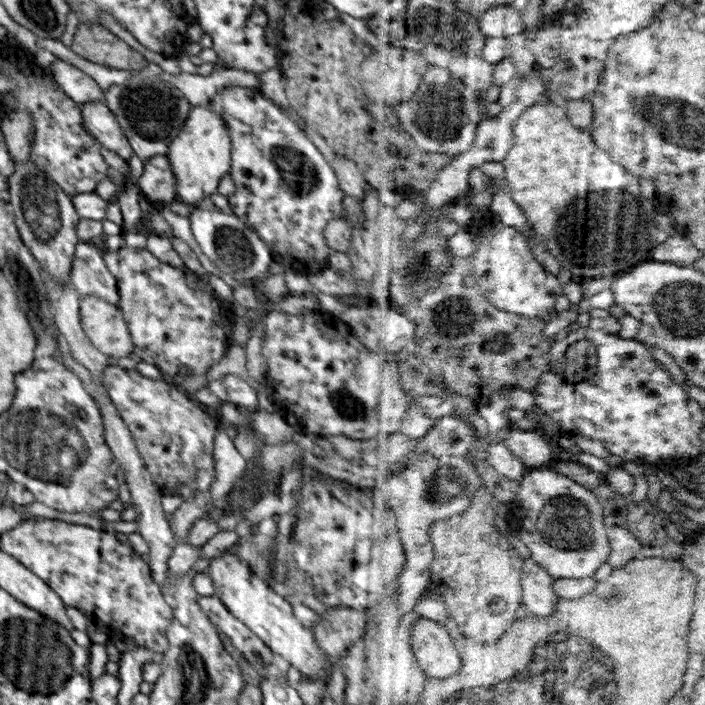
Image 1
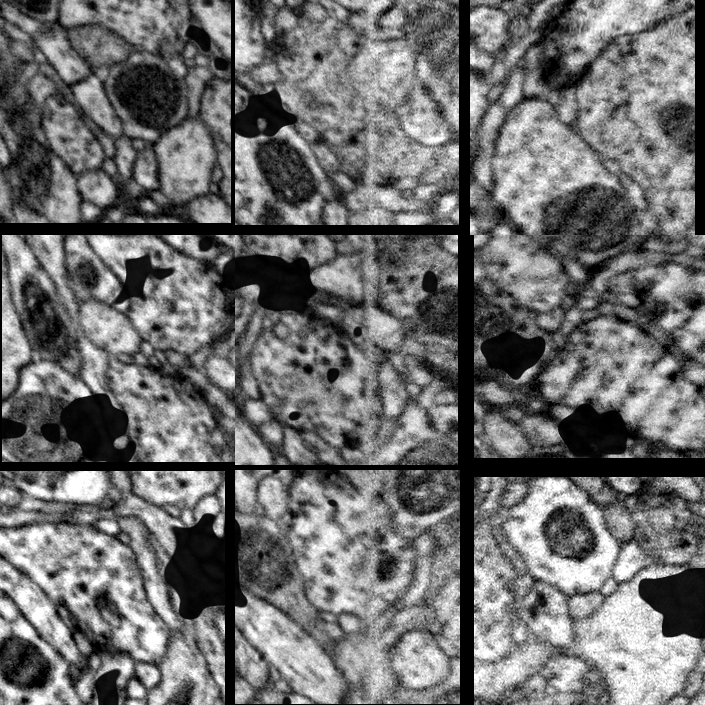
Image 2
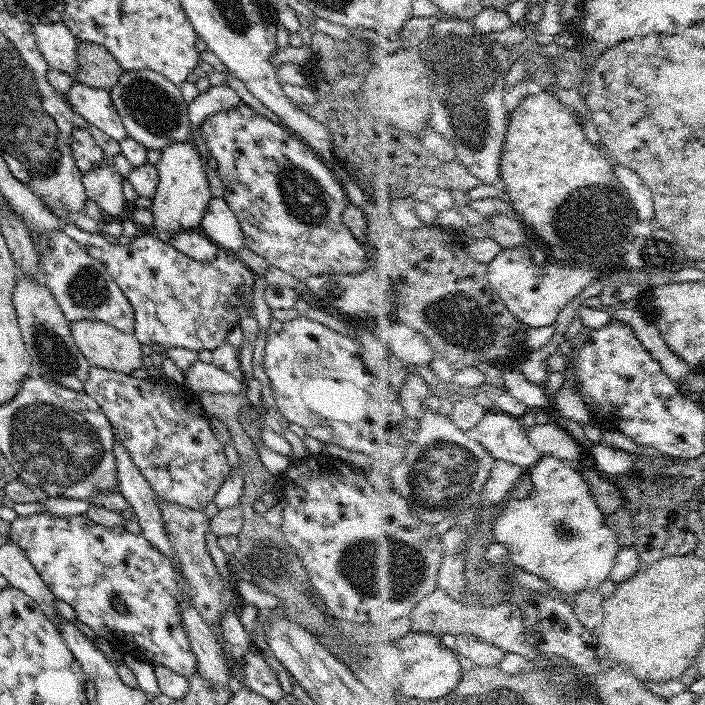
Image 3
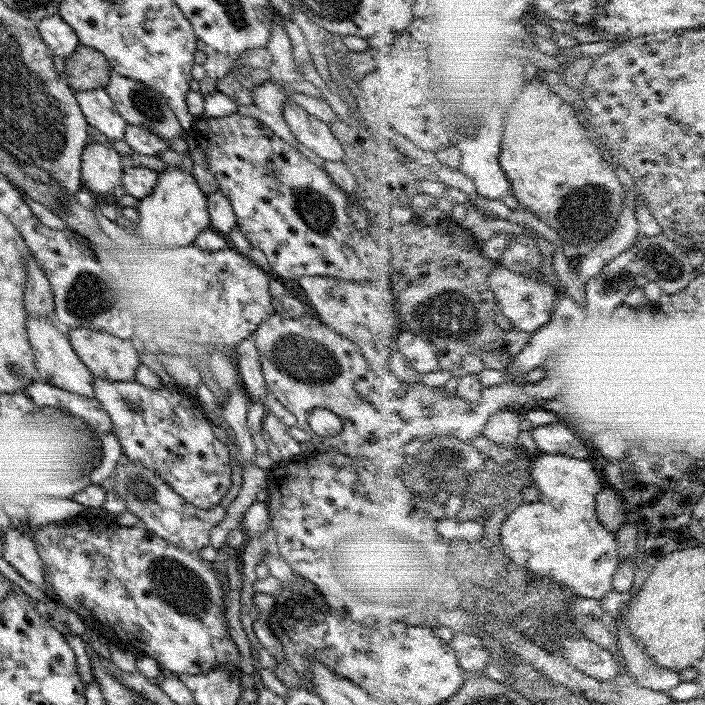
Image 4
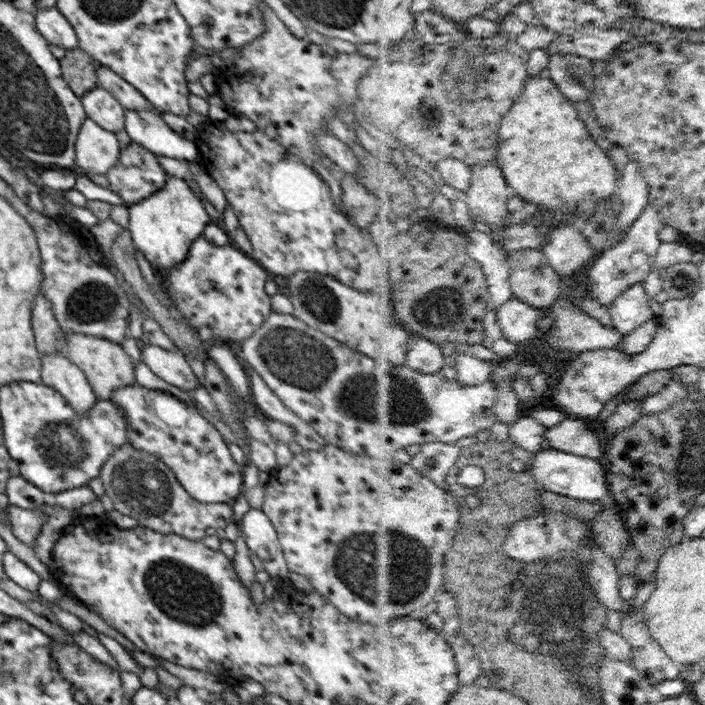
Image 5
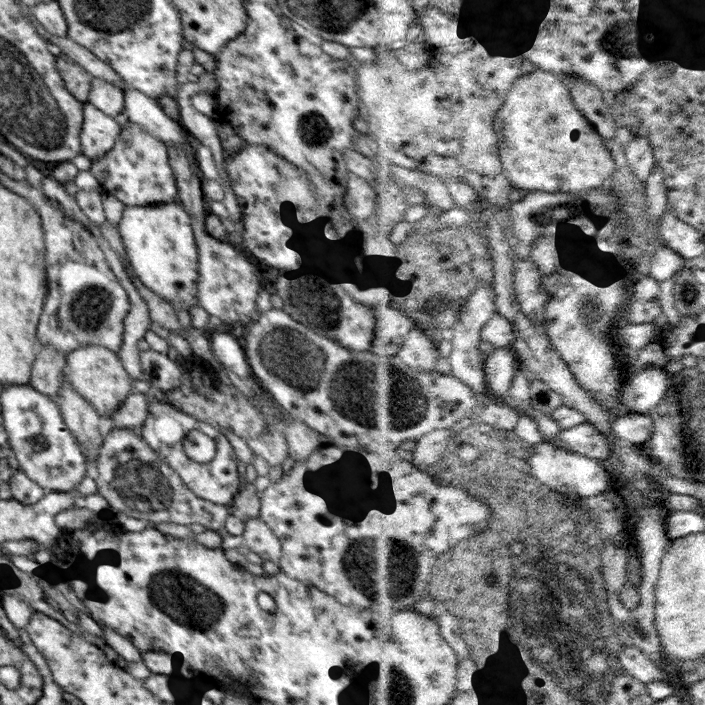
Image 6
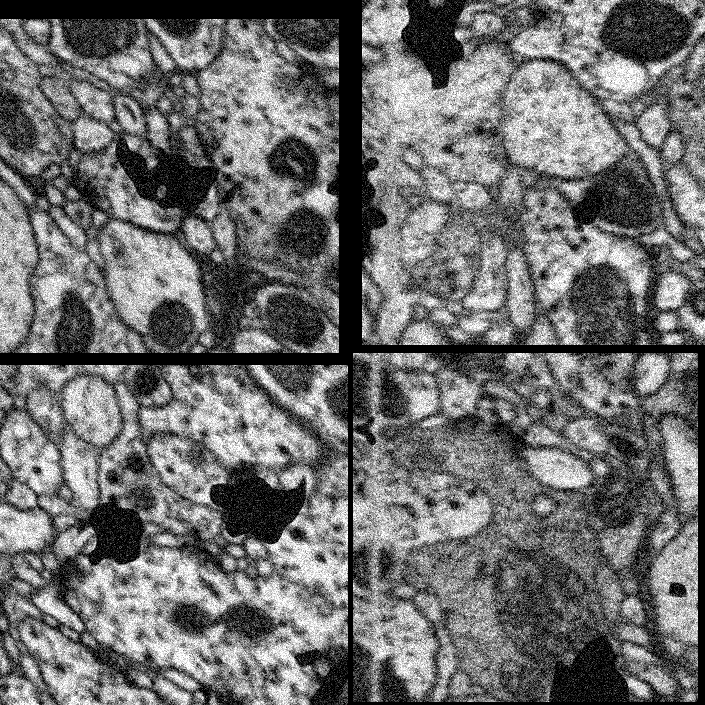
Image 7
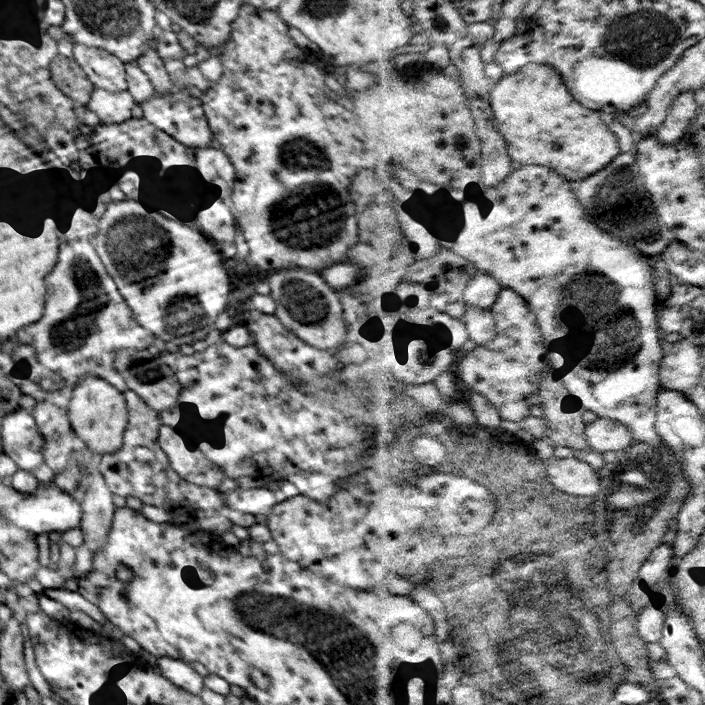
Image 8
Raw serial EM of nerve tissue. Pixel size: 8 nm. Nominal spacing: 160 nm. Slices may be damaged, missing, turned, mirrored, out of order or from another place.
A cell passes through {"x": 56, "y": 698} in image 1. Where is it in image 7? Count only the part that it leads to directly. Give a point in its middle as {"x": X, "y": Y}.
{"x": 18, "y": 695}

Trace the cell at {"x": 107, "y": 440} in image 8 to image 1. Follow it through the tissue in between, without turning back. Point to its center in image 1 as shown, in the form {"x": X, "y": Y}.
{"x": 105, "y": 325}

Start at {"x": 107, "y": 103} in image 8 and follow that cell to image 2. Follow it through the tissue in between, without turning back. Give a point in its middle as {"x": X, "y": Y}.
{"x": 96, "y": 186}

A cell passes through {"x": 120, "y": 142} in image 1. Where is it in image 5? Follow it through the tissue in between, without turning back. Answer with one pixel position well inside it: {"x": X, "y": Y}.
{"x": 100, "y": 106}

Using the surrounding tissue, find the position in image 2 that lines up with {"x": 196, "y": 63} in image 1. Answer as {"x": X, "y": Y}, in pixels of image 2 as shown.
{"x": 192, "y": 51}

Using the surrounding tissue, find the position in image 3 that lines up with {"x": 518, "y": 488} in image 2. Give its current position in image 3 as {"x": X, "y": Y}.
{"x": 514, "y": 481}

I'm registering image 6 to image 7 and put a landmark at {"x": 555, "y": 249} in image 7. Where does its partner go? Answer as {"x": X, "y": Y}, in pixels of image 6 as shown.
{"x": 546, "y": 257}

